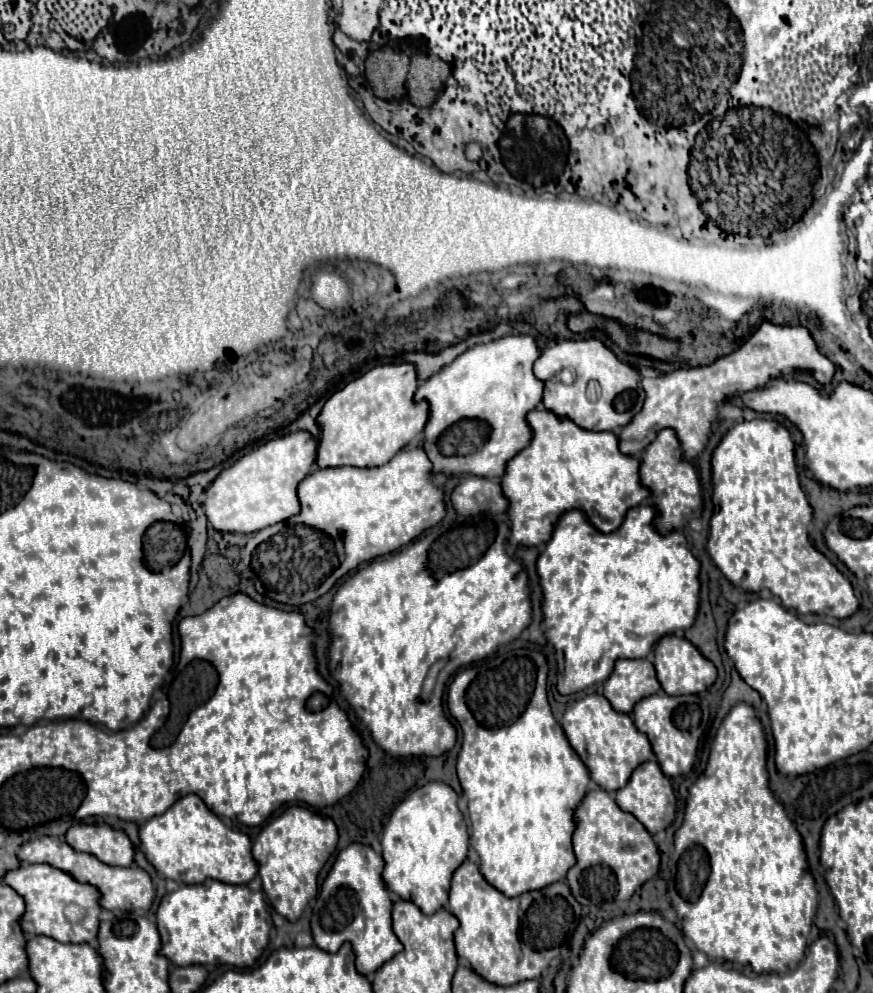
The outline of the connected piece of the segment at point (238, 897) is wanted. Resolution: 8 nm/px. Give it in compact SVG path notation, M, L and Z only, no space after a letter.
M206 880L198 886L182 886L180 890L166 894L158 908L158 930L162 936L162 954L178 966L188 964L232 964L238 968L252 966L270 938L270 912L264 894L252 892L246 886L230 886L218 880Z

